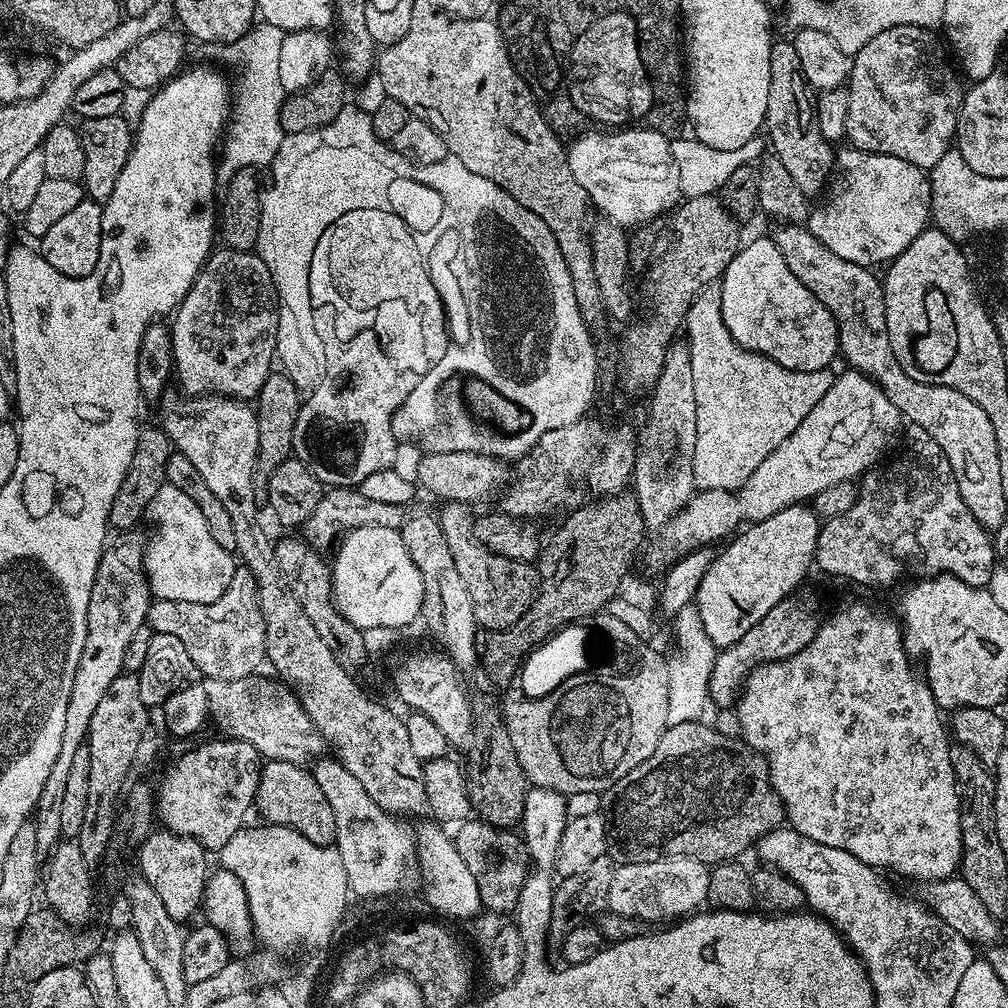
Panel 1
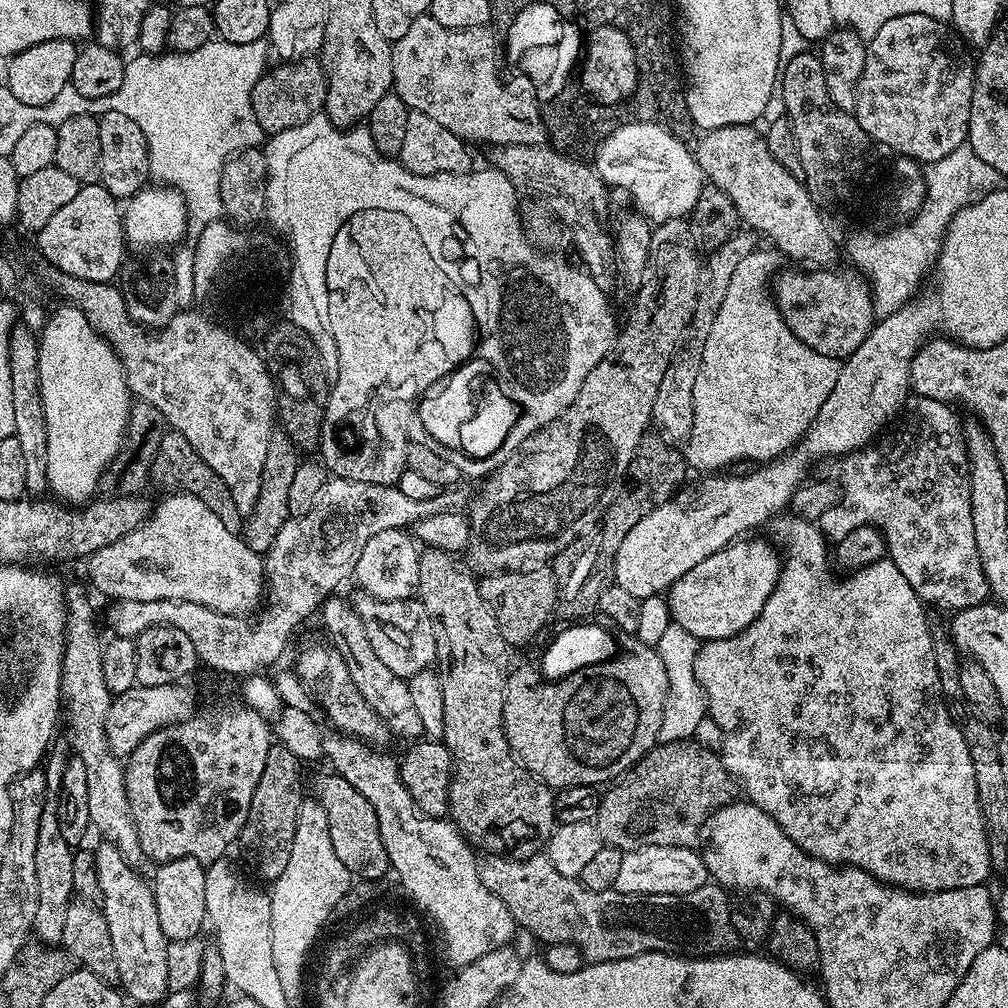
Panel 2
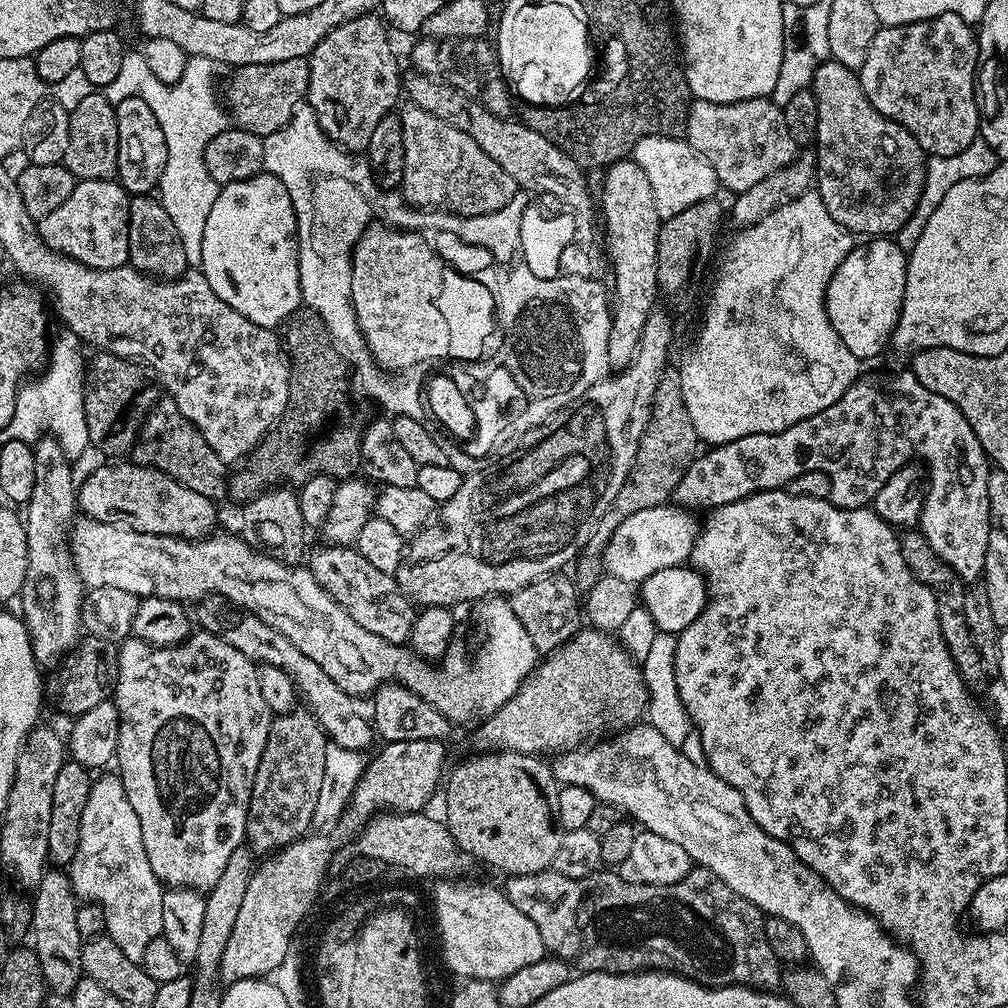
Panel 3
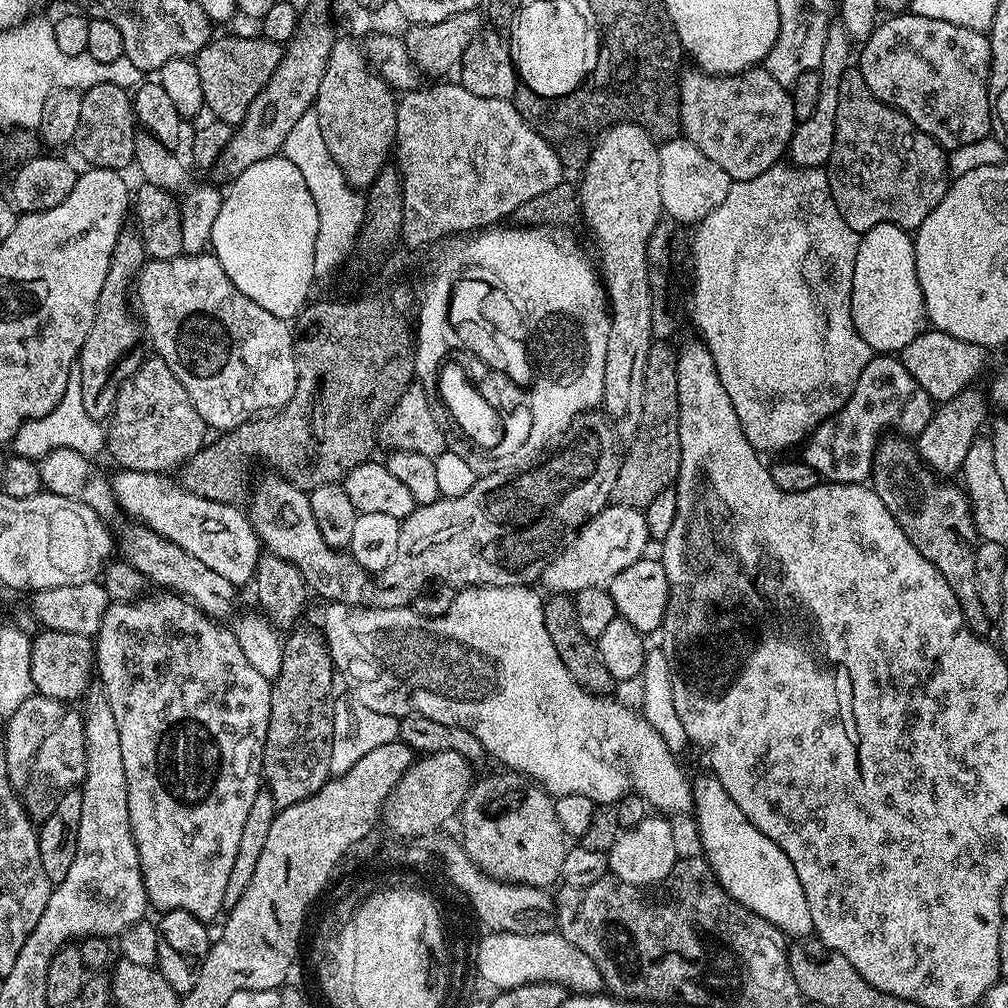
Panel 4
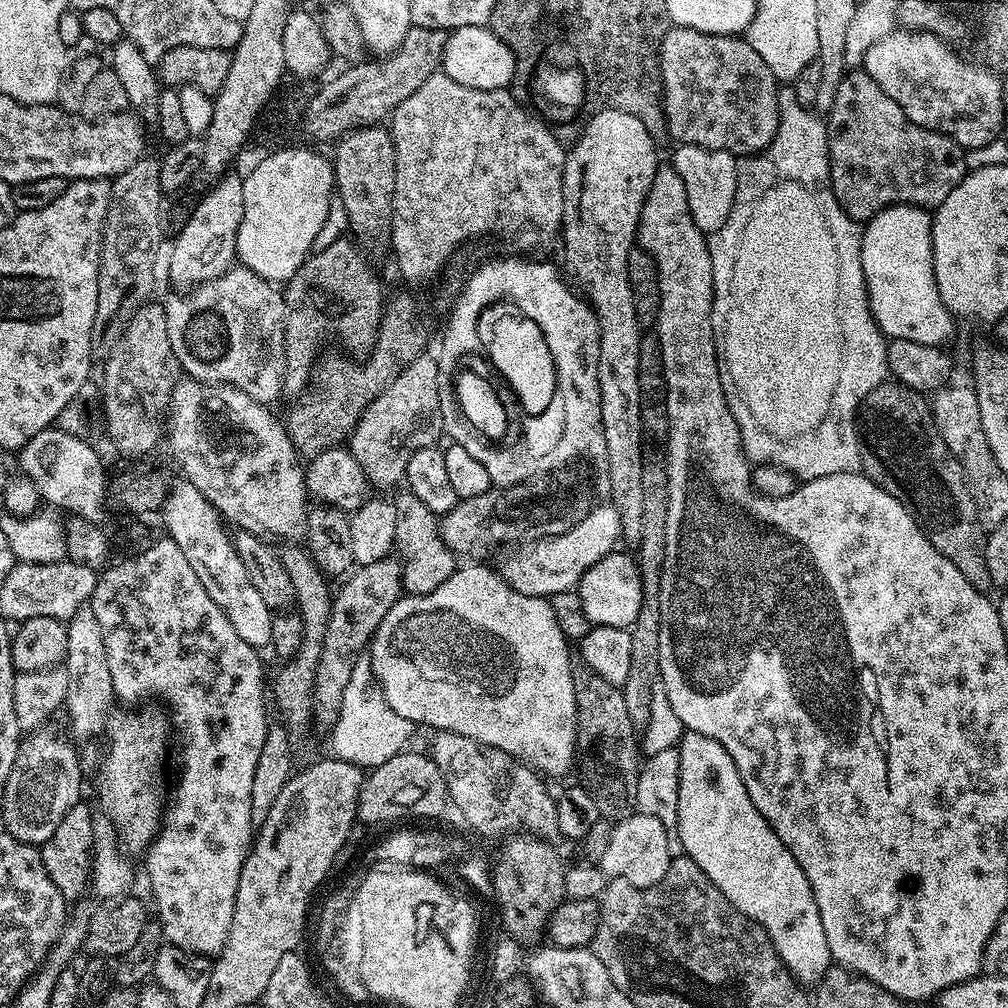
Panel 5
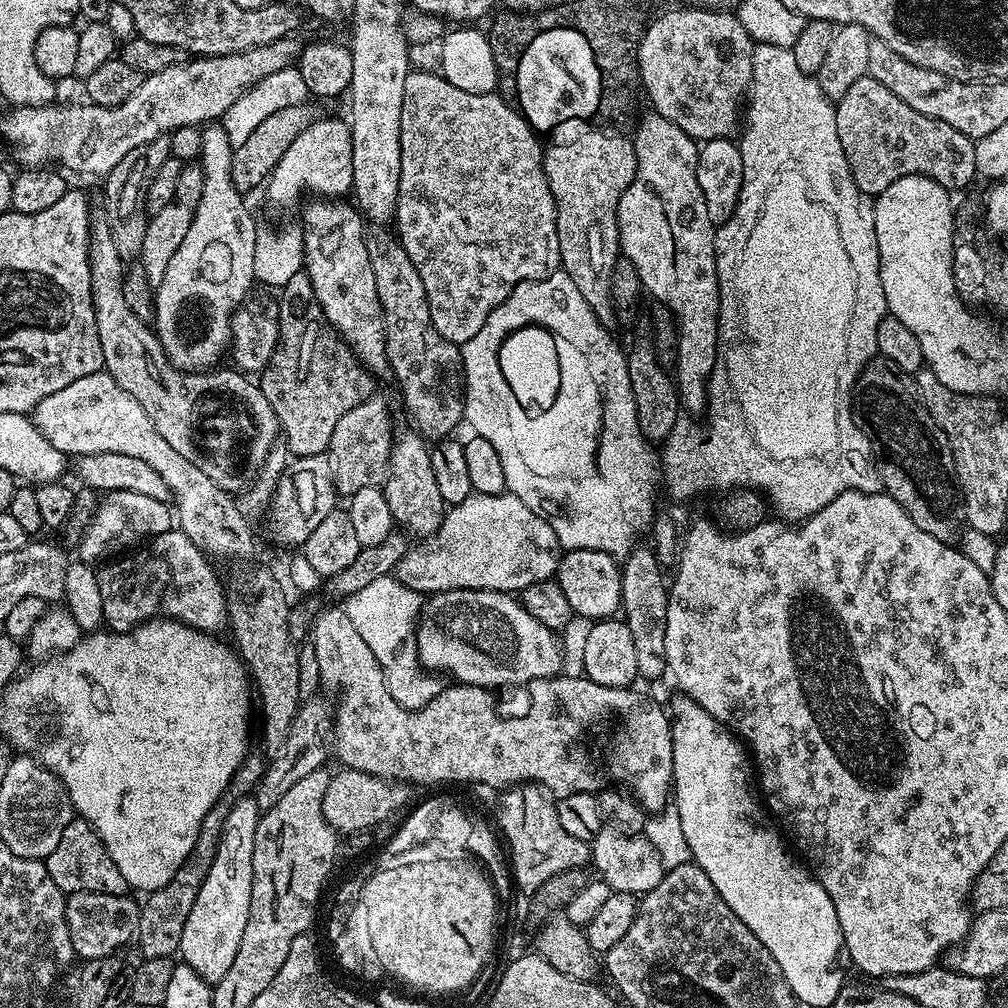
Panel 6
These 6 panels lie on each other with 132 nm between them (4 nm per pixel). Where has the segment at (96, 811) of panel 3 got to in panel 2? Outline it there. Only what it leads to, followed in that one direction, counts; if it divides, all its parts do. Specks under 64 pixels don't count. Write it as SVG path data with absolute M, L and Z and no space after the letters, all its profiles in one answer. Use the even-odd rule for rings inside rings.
M109 842L102 844L100 849L95 849L94 855L98 882L102 882L102 911L110 926L110 942L114 942L116 975L119 983L124 983L123 991L129 1001L159 1005L169 993L166 978L169 940L162 934L162 926L158 926L158 910L154 906L149 881L136 876L136 868L115 845Z

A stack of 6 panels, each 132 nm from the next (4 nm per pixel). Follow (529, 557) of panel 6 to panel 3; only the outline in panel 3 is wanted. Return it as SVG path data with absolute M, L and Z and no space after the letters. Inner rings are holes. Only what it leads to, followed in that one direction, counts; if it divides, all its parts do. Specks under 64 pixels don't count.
M661 506L639 510L630 515L612 534L603 553L603 571L610 576L626 578L626 582L639 585L658 570L679 568L692 555L696 541L698 520L689 509L679 506Z

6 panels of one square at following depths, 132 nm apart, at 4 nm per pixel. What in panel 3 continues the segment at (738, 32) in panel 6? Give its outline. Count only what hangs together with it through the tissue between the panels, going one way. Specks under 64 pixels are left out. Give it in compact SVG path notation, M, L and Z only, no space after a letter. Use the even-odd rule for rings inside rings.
M767 96L729 104L693 99L688 106L686 139L702 159L714 166L719 187L729 188L732 194L758 186L762 178L785 168L798 155L798 145L786 128L781 105Z

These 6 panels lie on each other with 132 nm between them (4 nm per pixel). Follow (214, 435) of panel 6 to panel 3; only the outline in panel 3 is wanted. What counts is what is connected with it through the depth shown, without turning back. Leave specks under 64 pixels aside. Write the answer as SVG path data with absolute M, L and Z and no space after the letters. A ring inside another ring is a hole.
M323 547L318 549L313 556L311 553L306 560L307 567L314 574L318 586L322 586L326 594L330 594L330 598L334 598L334 602L338 602L338 606L342 606L342 610L346 610L346 614L350 614L350 618L354 618L354 622L362 626L362 630L370 630L370 634L376 634L378 638L386 638L386 642L404 644L411 637L417 609L413 601L409 600L408 595L398 586L395 575L378 570L378 566L370 566L370 562L366 562L366 558L362 558L362 554L356 551L355 547Z

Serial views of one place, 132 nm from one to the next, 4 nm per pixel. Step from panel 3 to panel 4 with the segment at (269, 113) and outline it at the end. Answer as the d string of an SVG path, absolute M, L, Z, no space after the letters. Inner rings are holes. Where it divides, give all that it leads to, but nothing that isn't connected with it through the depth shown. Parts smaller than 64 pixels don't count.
M224 36L221 40L209 40L206 47L194 57L207 111L212 111L211 115L215 119L233 126L243 122L247 108L270 82L284 53L285 49L281 45L263 38L243 40L240 36Z

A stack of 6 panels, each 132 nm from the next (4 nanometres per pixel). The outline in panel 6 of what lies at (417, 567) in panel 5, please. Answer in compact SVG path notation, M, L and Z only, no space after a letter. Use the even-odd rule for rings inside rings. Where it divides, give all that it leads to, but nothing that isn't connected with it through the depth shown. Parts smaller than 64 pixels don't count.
M411 427L408 428L402 429L401 432L399 429L395 433L390 450L388 476L382 487L386 494L386 503L390 506L393 521L409 537L427 538L436 533L438 526L444 520L446 505L438 490L438 481L434 479L429 441Z

